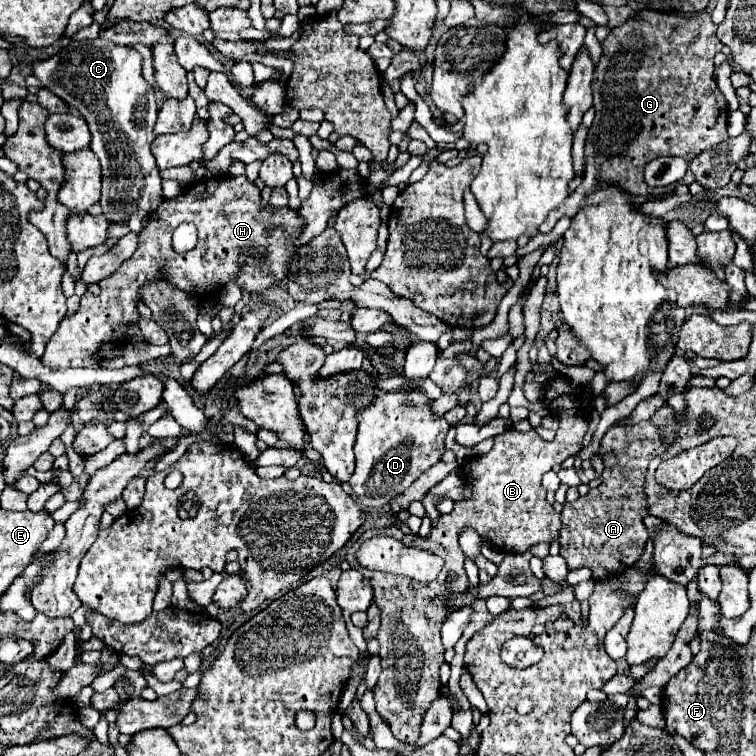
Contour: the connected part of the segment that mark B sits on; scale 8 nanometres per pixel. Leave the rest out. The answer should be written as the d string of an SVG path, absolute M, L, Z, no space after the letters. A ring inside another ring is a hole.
M555 377L547 383L547 393L543 398L544 405L559 417L559 429L553 443L543 441L537 433L519 433L505 431L495 437L495 445L489 453L471 457L463 463L461 473L471 489L471 499L463 499L455 503L455 509L447 515L439 517L439 523L431 527L427 537L409 533L405 535L397 525L389 525L383 531L371 529L359 537L373 535L391 535L405 545L427 549L445 559L443 571L431 583L419 583L415 579L393 575L385 571L369 571L363 565L359 571L371 581L375 589L375 605L381 611L381 629L379 629L379 645L381 645L381 667L383 673L375 685L375 703L377 713L387 721L393 735L403 743L417 743L421 733L421 723L425 711L433 701L441 695L439 667L443 663L443 645L441 645L441 625L451 615L447 609L447 597L461 595L467 591L467 575L465 575L465 555L459 547L459 535L465 527L473 527L483 541L491 539L491 545L503 553L525 553L535 543L559 537L561 517L553 511L553 507L545 501L545 489L541 485L543 473L551 471L553 465L561 465L567 457L577 455L583 447L583 437L587 433L585 405L581 401L581 387L573 385L567 377Z

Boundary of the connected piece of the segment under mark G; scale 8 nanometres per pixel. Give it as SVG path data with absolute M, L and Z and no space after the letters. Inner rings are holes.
M643 9L623 25L609 31L601 43L603 55L593 73L595 121L585 141L585 177L567 197L567 201L555 209L555 213L549 213L541 233L549 233L561 217L575 217L587 197L601 185L615 185L631 195L655 193L655 187L649 187L643 181L643 169L649 161L661 155L675 155L689 163L705 149L729 139L727 101L713 79L713 57L717 51L721 51L721 41L717 39L715 31L717 23L711 19L707 9L689 19L673 13Z

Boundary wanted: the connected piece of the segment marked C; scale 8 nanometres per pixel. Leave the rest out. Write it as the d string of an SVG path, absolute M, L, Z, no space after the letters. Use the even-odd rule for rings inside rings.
M95 39L89 43L73 41L57 55L45 61L31 63L31 71L43 83L43 87L53 91L63 101L67 101L67 105L79 109L79 113L87 121L93 135L89 147L99 157L103 167L103 189L99 203L103 207L103 215L107 217L107 221L123 223L139 209L155 211L163 203L161 175L155 157L151 153L151 141L155 139L153 125L157 119L157 105L155 105L155 93L141 73L141 55L133 47L121 47L103 39Z

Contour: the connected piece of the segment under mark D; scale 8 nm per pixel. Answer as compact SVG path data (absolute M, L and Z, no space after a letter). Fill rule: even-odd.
M389 391L379 395L371 407L359 413L359 433L355 441L355 473L349 479L351 491L363 509L387 505L391 497L403 493L423 471L427 471L445 451L443 439L449 423L431 413L429 399L423 391L403 395Z

